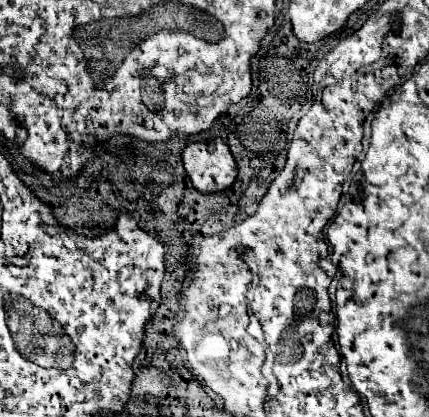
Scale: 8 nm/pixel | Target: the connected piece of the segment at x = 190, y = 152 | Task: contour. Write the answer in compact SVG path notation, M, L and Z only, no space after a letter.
M223 138L185 144L181 160L193 186L201 192L221 192L229 188L237 176L237 166Z

